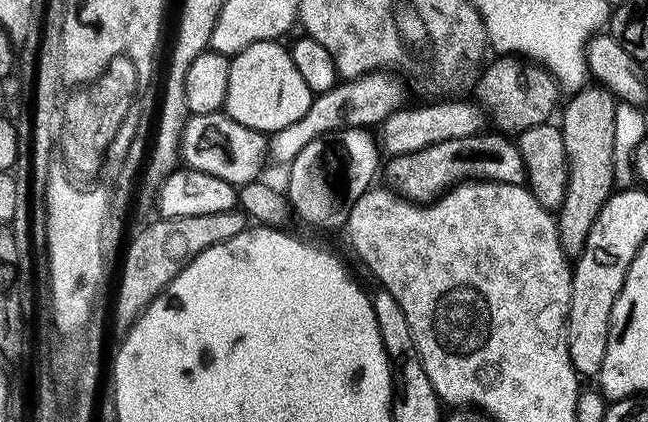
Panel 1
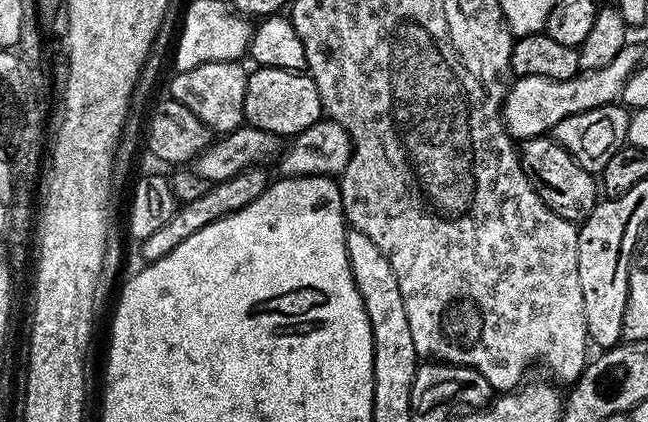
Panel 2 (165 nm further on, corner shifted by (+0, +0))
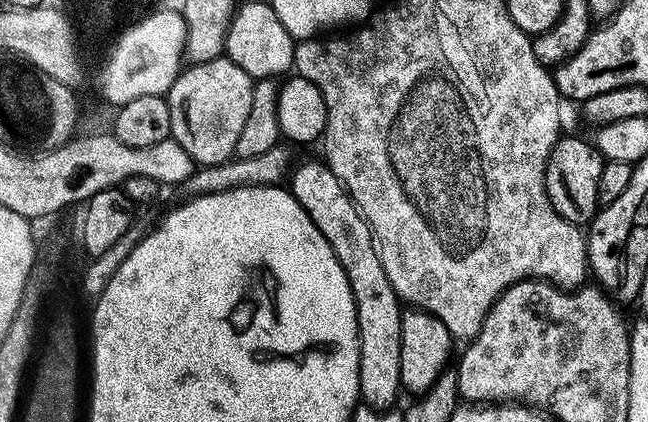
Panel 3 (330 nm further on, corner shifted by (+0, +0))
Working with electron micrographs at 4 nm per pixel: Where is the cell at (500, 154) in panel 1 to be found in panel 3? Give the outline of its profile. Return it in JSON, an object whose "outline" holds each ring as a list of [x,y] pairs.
{"outline":[[[561,135],[552,148],[546,166],[546,190],[554,210],[558,210],[558,214],[562,214],[562,218],[566,218],[571,224],[577,226],[587,225],[592,217],[596,215],[598,211],[598,178],[602,174],[604,162],[605,159],[601,156],[600,150],[595,143],[588,141],[587,144],[580,136]]]}

